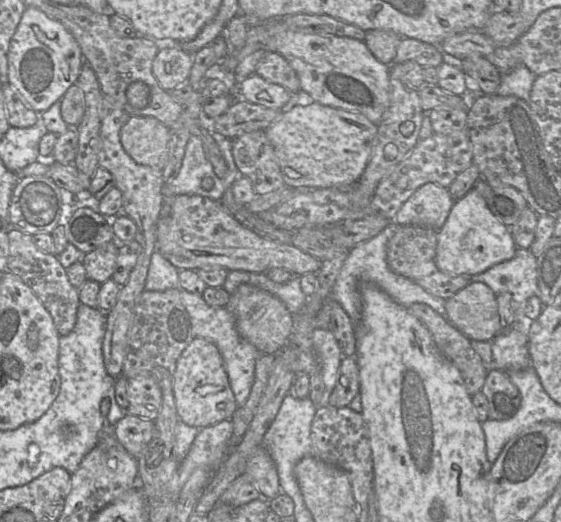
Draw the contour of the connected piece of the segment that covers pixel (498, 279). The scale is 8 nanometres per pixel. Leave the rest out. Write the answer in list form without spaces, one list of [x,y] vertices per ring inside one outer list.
[[[517,248],[513,258],[493,265],[486,271],[469,276],[489,286],[498,296],[502,292],[512,295],[513,310],[520,327],[526,329],[530,322],[524,316],[527,300],[538,294],[537,257],[529,250]]]

